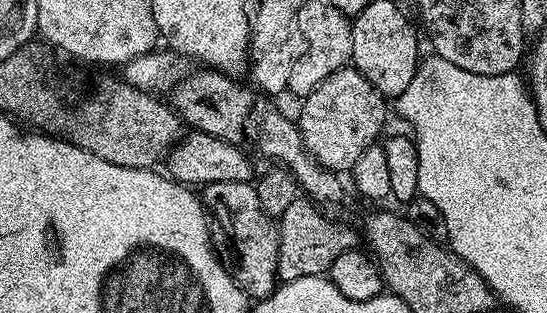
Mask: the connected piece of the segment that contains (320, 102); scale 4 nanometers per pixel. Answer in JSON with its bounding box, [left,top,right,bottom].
[298,67,388,174]

